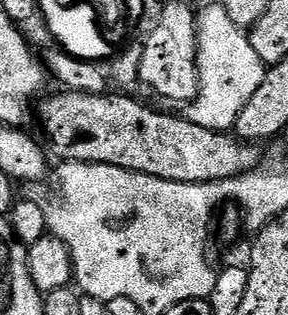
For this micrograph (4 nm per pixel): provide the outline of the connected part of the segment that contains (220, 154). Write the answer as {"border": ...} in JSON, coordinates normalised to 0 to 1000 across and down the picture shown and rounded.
{"border":[[[212,295],[181,302],[135,349],[128,340],[125,375],[132,362],[146,384],[142,435],[170,486],[215,514],[399,524],[556,571],[694,584],[899,537],[917,502],[892,460],[844,451],[809,422],[694,406],[642,368],[559,362],[424,298]]]}

